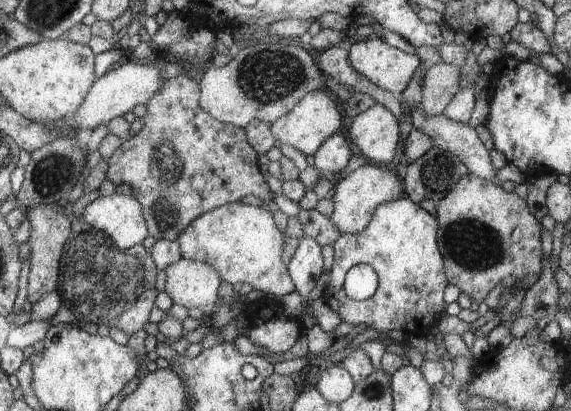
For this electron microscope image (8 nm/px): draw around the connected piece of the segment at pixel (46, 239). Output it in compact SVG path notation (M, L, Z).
M57 204L51 205L38 205L38 207L32 207L25 209L26 219L30 223L30 235L28 235L28 244L30 246L30 272L28 275L28 291L27 300L28 303L36 303L42 295L50 293L50 291L59 291L58 289L58 271L60 271L60 262L62 261L62 255L64 246L67 243L66 239L70 237L70 219L66 215L56 215L52 213L52 207L56 207Z

